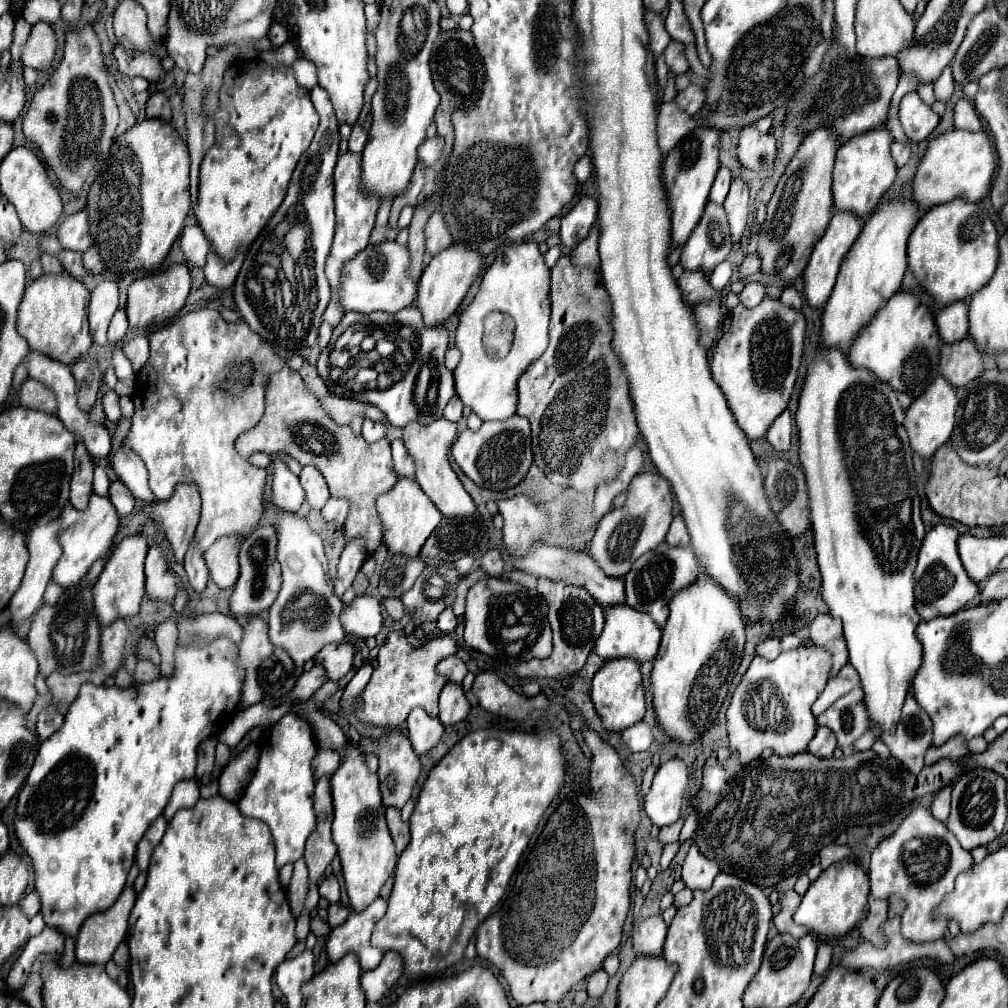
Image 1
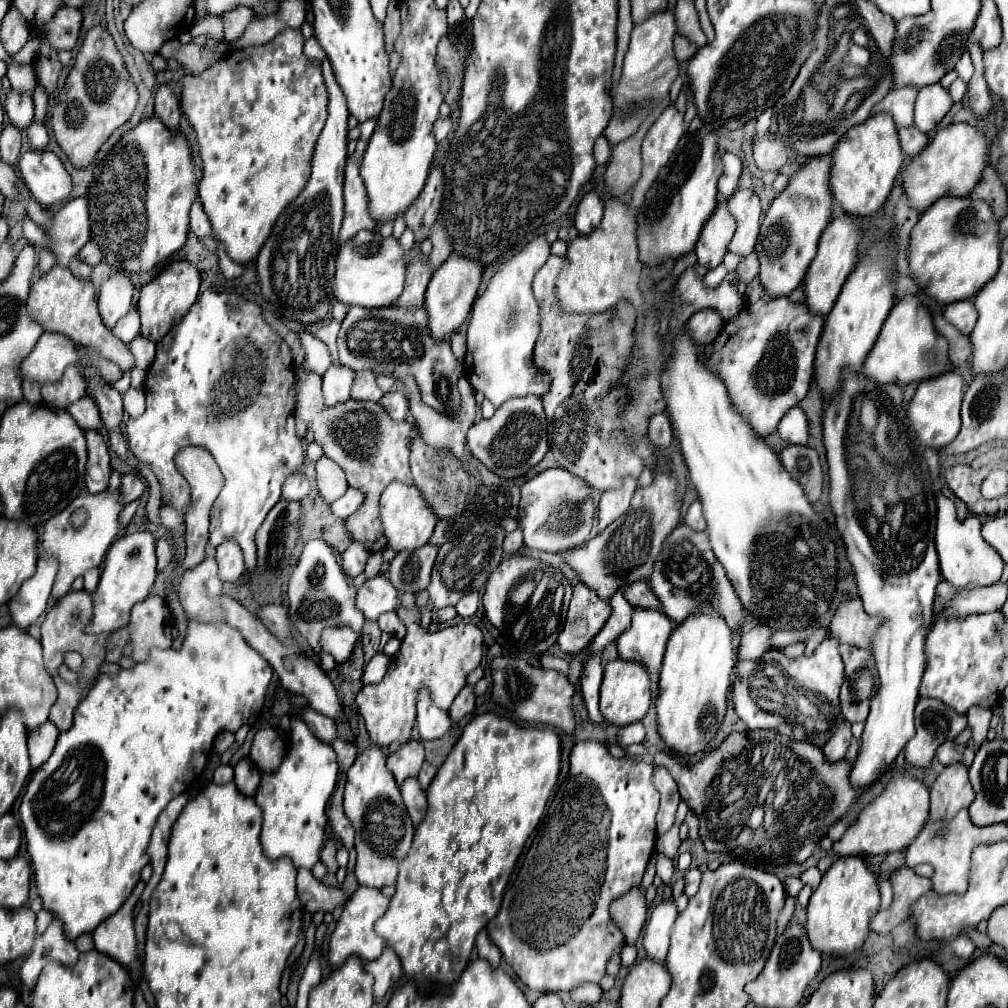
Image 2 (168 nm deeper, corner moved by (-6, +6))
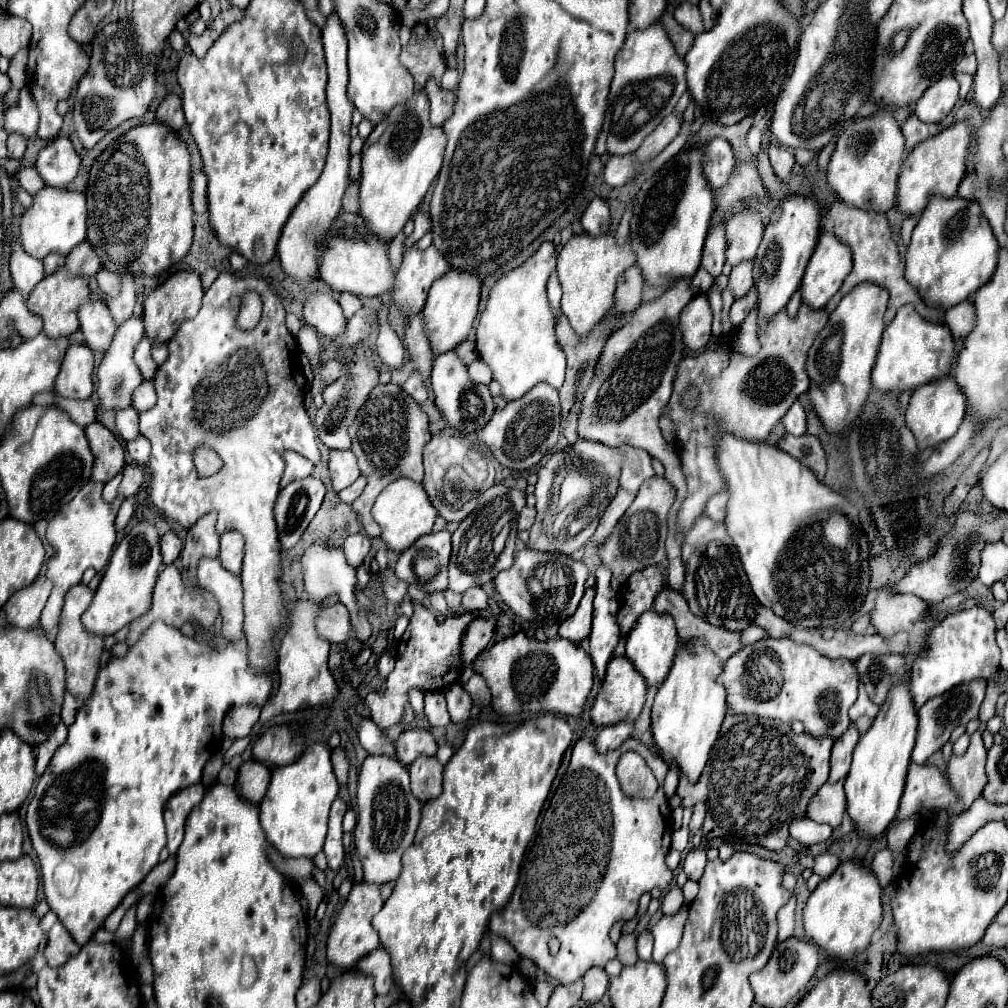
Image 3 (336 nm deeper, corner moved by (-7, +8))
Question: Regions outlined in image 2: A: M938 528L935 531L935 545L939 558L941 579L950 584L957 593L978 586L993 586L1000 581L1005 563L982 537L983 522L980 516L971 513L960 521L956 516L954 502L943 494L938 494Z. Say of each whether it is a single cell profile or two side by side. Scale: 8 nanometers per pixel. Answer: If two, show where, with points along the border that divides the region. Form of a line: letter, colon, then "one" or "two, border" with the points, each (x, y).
A: one

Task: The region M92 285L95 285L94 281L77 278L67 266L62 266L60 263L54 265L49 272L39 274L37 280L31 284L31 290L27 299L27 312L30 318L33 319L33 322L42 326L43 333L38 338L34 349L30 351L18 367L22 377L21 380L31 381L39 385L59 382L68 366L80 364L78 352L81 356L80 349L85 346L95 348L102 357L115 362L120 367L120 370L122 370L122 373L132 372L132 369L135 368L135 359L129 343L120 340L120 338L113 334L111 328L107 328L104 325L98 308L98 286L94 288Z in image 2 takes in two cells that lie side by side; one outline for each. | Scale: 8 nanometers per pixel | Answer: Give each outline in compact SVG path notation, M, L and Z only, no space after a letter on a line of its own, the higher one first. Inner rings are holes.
M54 265L49 272L39 274L27 299L27 312L33 322L42 326L42 331L63 334L74 341L78 348L85 346L95 348L102 357L115 362L123 372L132 372L135 359L129 343L115 336L111 328L102 321L98 308L98 286L95 282L77 278L67 266Z
M43 331L34 349L18 367L23 381L39 385L59 382L68 366L80 364L81 350L63 334Z

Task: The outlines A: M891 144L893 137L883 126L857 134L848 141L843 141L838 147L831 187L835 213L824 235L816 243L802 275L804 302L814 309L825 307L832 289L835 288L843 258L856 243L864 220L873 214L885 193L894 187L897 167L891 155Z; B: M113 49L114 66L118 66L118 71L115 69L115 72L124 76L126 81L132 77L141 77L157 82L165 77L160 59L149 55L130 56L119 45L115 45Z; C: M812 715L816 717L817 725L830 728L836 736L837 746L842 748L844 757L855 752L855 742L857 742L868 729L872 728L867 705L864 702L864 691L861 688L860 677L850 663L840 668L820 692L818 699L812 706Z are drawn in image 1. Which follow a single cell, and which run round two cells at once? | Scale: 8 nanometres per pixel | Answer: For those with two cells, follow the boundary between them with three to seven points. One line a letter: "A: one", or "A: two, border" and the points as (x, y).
A: two, border (835, 211), (851, 211), (863, 220)
B: one
C: two, border (860, 686), (855, 686), (816, 717)

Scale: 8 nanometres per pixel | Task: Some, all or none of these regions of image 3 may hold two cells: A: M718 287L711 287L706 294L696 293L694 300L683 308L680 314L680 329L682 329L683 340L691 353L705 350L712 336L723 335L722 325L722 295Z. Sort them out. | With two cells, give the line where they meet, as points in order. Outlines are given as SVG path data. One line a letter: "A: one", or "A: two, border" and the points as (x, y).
A: two, border (706, 294), (706, 299), (712, 311), (712, 335)

